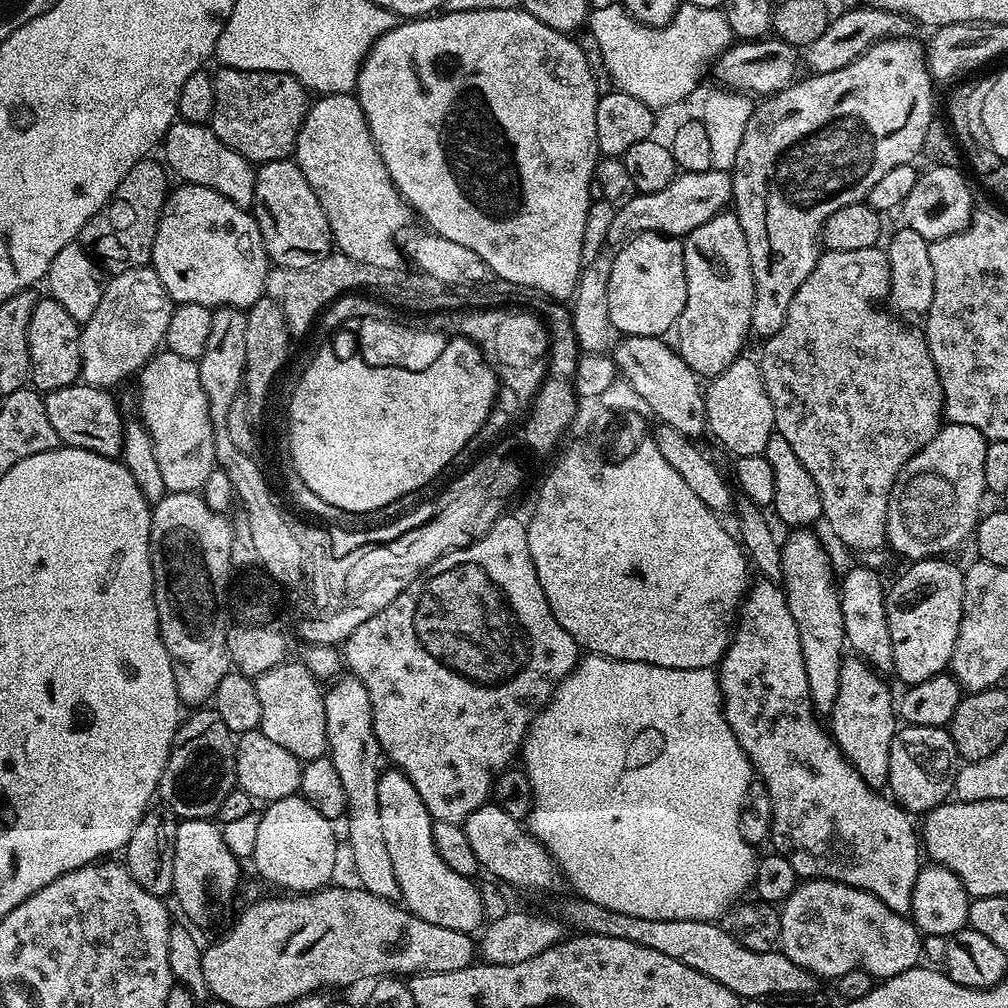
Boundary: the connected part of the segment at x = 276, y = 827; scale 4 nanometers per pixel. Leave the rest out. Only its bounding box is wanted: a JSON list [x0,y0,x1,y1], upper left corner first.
[252,794,336,894]

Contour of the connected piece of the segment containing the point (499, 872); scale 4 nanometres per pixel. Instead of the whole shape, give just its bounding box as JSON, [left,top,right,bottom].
[462,802,558,892]

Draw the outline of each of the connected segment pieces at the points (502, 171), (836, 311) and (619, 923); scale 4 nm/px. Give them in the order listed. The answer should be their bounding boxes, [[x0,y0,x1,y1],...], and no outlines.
[[354,6,601,301],[758,246,944,554],[558,899,818,997]]

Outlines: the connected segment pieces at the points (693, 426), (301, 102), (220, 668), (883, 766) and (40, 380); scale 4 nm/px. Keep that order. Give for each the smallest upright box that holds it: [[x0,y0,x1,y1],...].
[[610,336,706,438],[210,66,309,165],[150,492,232,705],[830,659,898,790],[28,298,81,392]]

